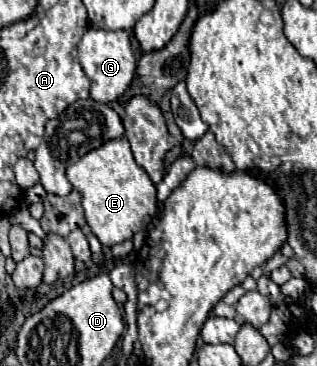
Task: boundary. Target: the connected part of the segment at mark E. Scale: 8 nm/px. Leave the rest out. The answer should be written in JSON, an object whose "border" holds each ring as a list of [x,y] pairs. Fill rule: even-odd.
{"border":[[[127,139],[107,141],[99,149],[89,151],[67,169],[71,185],[79,191],[85,209],[85,219],[97,239],[105,245],[117,245],[133,239],[135,233],[145,229],[157,215],[155,185],[149,175],[135,163]]]}

